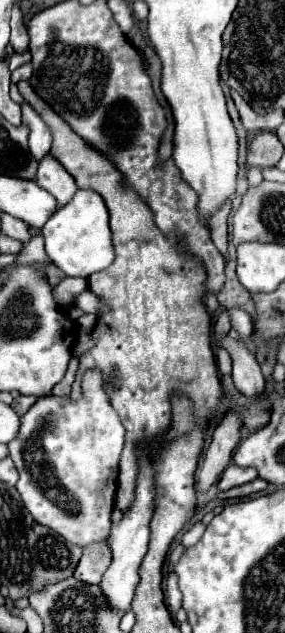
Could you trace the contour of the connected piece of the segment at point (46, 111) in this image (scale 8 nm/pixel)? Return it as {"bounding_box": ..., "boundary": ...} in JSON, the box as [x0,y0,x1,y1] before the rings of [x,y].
{"bounding_box":[18,81,220,511],"boundary":[[[28,81],[18,83],[18,89],[28,105],[36,109],[42,121],[50,127],[54,143],[52,157],[76,179],[80,189],[96,191],[108,211],[110,229],[114,235],[116,259],[106,271],[90,275],[90,291],[110,305],[110,311],[98,317],[94,327],[96,347],[80,359],[76,381],[72,385],[70,399],[80,399],[80,381],[84,371],[100,369],[104,375],[104,387],[110,395],[112,407],[118,411],[126,429],[126,443],[120,457],[120,477],[116,491],[116,509],[126,511],[134,501],[134,487],[138,475],[138,459],[134,445],[152,445],[170,427],[170,395],[180,389],[196,405],[196,417],[204,423],[210,419],[220,395],[220,379],[210,339],[210,315],[202,303],[202,265],[190,257],[184,257],[174,243],[158,233],[152,211],[138,199],[136,191],[130,191],[118,173],[118,169],[96,151],[78,139],[70,125],[60,119],[32,89]]]}

